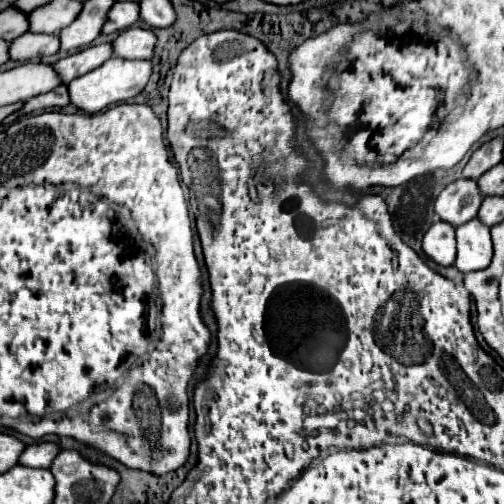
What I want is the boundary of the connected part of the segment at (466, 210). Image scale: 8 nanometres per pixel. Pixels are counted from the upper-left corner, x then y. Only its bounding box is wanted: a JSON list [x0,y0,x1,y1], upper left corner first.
[434,178,484,226]

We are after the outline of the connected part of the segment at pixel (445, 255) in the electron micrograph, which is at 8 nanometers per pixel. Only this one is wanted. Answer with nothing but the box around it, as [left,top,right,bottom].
[422,220,456,266]

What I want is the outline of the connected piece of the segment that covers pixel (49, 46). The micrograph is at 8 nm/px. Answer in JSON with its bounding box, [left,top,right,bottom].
[10,32,60,62]

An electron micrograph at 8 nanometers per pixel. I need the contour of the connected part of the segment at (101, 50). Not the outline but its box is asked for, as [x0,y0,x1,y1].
[54,44,114,84]

